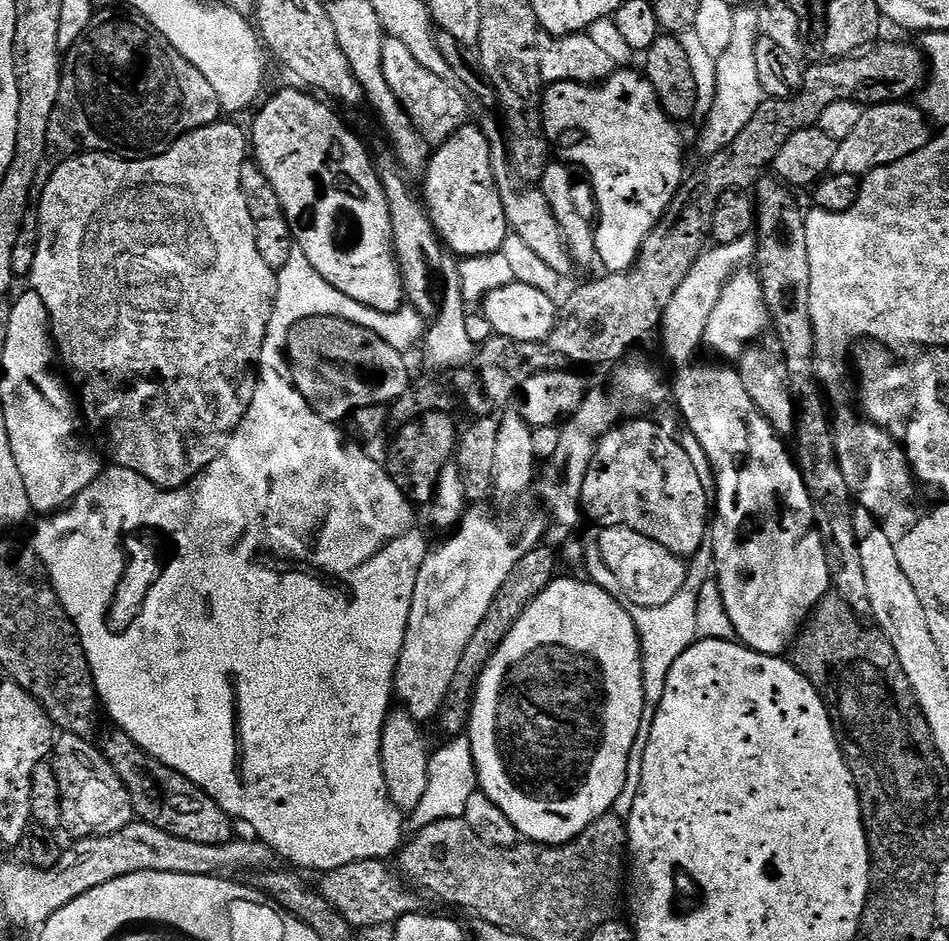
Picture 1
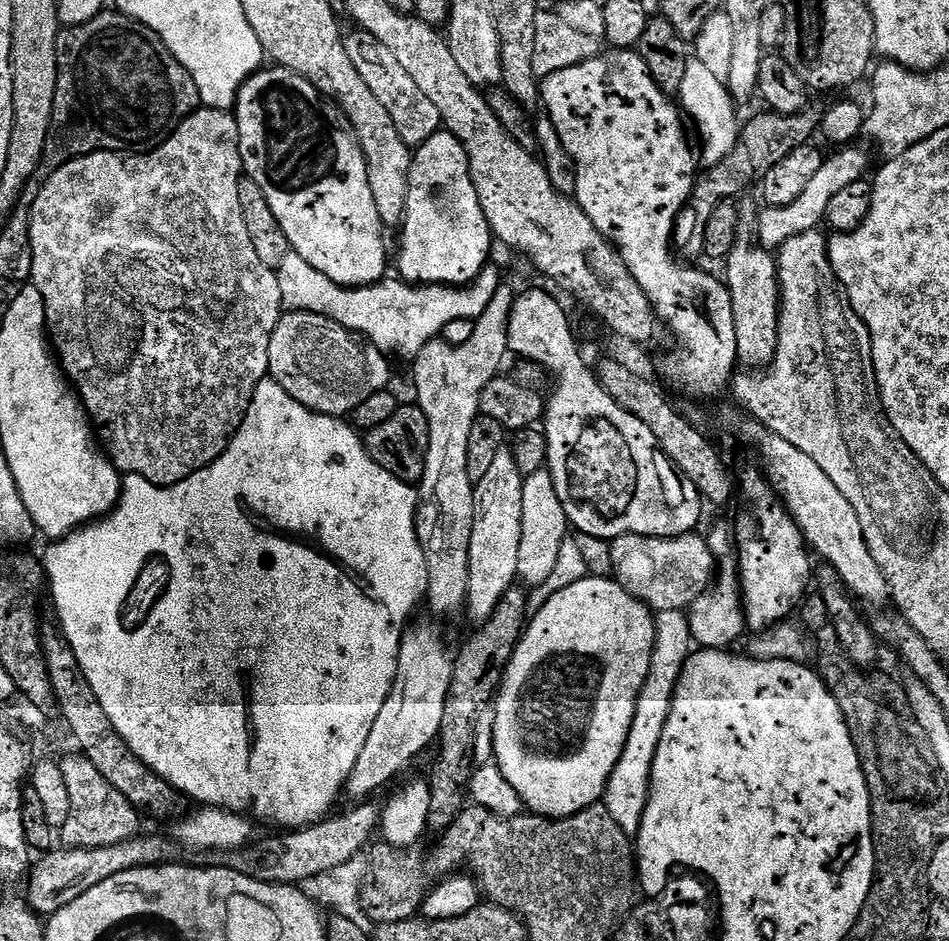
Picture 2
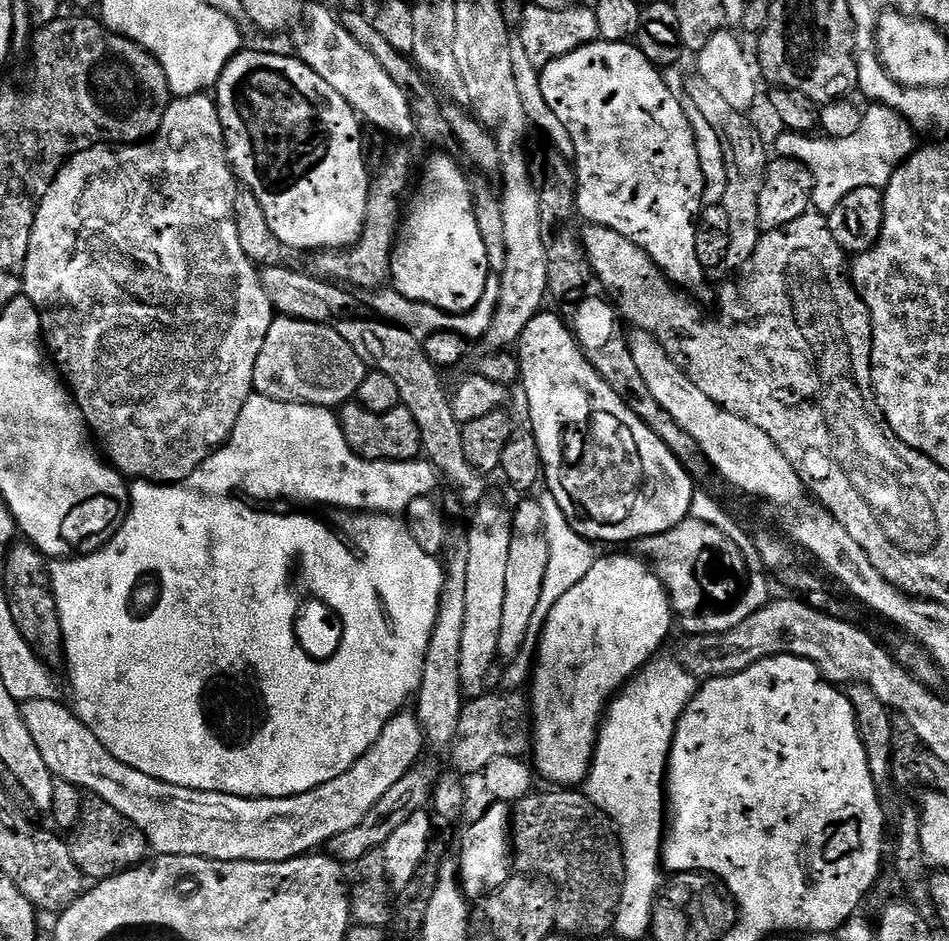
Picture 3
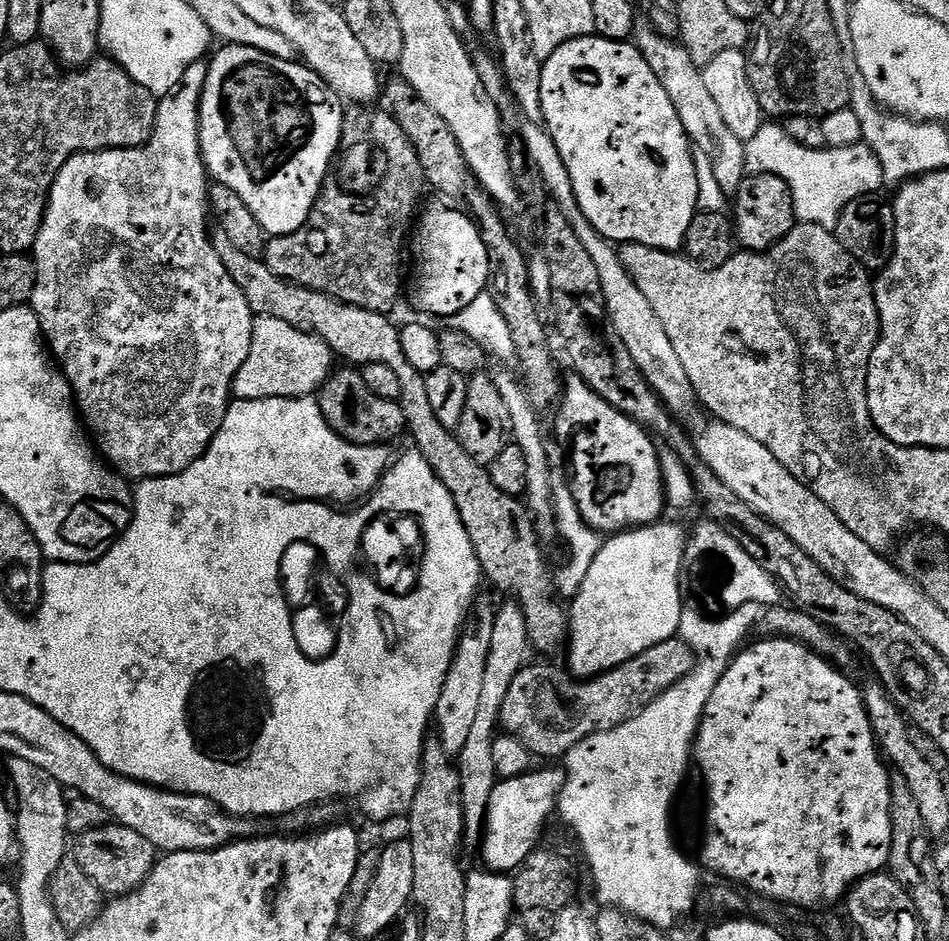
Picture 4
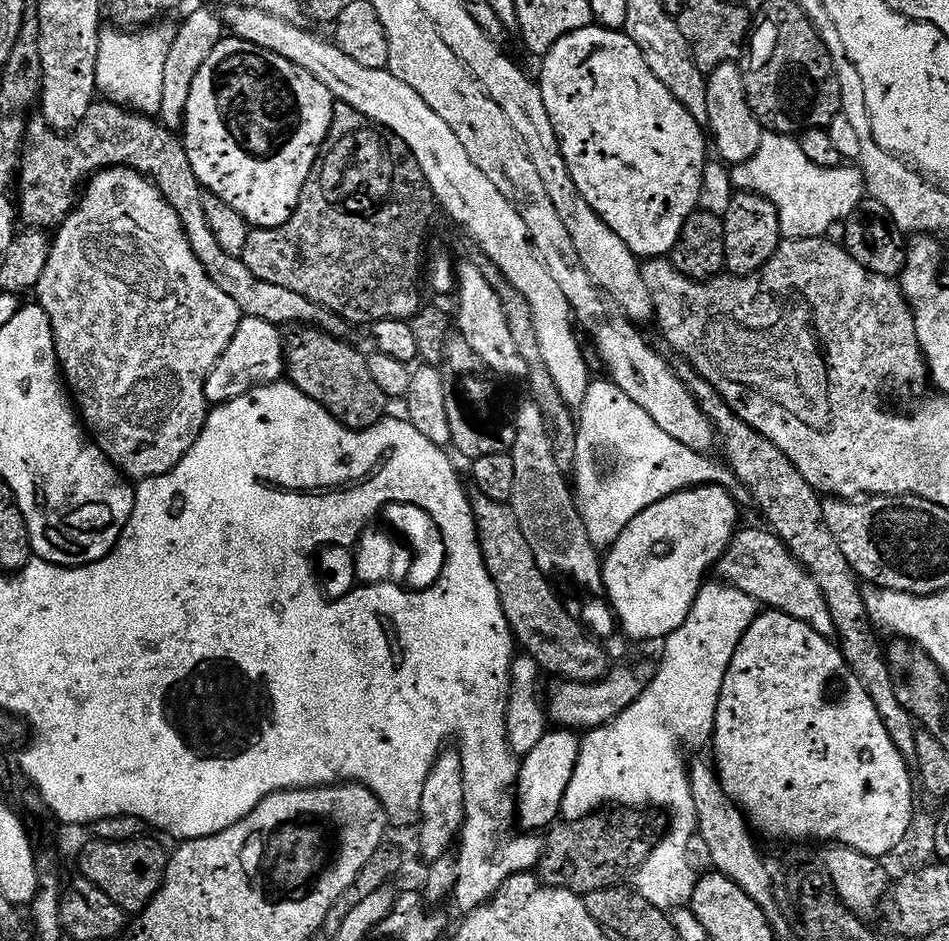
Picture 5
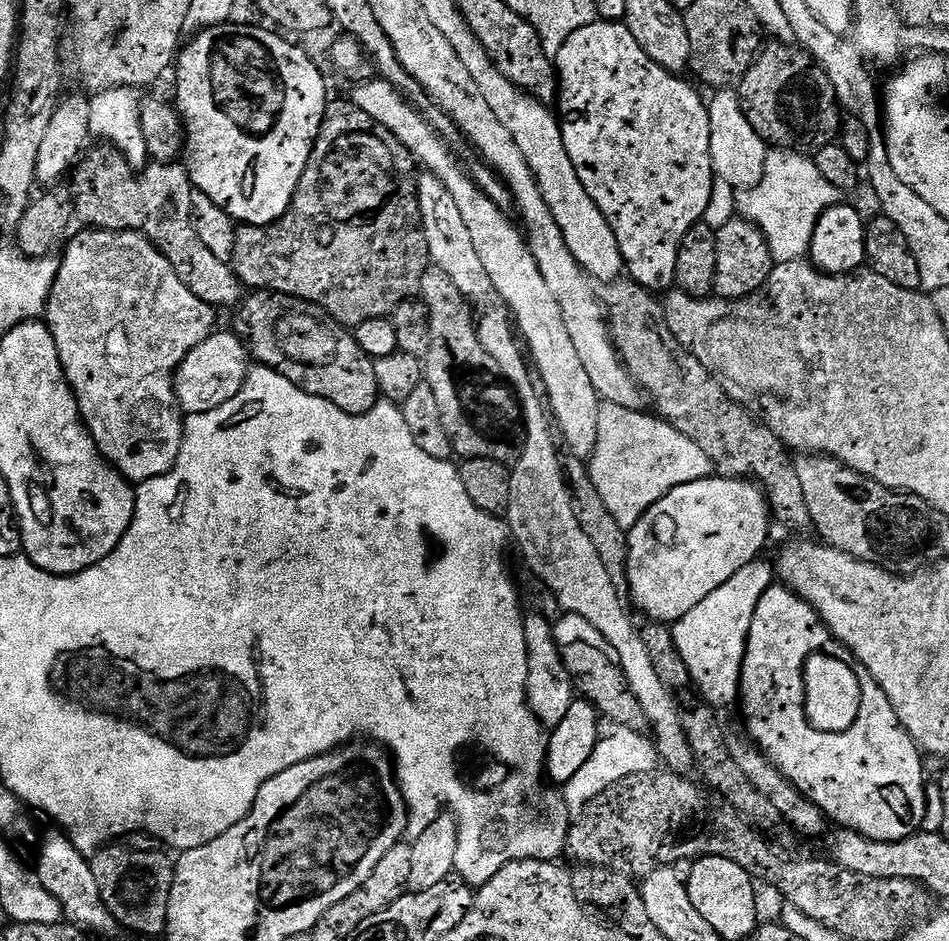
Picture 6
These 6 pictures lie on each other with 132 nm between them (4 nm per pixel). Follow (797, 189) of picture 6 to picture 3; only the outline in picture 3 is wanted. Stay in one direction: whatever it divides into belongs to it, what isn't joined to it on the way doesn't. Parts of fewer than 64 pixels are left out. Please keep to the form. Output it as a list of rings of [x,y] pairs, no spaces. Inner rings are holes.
[[[873,103],[864,113],[862,130],[854,134],[854,138],[838,138],[830,140],[819,138],[812,140],[811,135],[803,132],[781,131],[781,136],[774,144],[777,157],[797,160],[810,170],[812,175],[812,203],[815,211],[827,214],[850,194],[850,190],[858,190],[862,186],[887,188],[890,178],[897,168],[916,151],[918,133],[904,116],[899,116],[885,104]]]

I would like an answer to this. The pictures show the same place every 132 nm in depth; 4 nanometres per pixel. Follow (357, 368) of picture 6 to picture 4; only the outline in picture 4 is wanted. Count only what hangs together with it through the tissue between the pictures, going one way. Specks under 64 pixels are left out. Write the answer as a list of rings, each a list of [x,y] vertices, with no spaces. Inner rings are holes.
[[[352,366],[340,367],[333,371],[318,393],[320,409],[332,430],[351,444],[388,446],[399,441],[396,439],[405,435],[408,427],[403,407],[395,400],[378,398],[378,394],[366,386],[363,371]]]

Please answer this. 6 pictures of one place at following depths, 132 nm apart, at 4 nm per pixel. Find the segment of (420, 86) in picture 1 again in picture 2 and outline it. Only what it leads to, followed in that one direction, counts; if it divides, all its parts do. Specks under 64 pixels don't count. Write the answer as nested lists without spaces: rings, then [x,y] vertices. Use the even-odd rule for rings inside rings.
[[[363,30],[355,31],[344,36],[346,54],[350,54],[350,62],[354,62],[354,70],[362,74],[363,81],[366,82],[366,86],[370,86],[370,91],[377,96],[378,102],[386,106],[390,118],[394,118],[394,126],[398,126],[398,134],[402,134],[407,144],[409,146],[425,144],[431,136],[441,131],[438,108],[434,106],[434,102],[430,102],[430,98],[426,98],[426,94],[422,94],[422,90],[418,90],[414,78],[406,74],[406,69],[399,64],[398,58],[394,58],[389,48],[379,44],[374,34]]]

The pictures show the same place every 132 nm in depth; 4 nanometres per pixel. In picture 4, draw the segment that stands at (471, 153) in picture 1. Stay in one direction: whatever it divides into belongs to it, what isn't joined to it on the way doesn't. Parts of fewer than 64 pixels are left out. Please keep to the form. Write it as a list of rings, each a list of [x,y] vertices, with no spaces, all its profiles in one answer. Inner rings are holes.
[[[444,204],[438,205],[437,208],[427,208],[423,209],[410,240],[410,256],[411,259],[412,256],[416,259],[416,293],[413,294],[412,300],[416,303],[417,313],[425,312],[445,318],[465,310],[466,306],[470,306],[489,287],[488,251],[482,242],[478,226],[467,211],[459,207],[447,208]]]

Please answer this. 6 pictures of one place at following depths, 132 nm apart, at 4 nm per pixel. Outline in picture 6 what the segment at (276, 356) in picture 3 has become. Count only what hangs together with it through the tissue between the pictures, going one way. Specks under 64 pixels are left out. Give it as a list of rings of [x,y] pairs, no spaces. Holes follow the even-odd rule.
[[[213,331],[194,350],[186,354],[180,367],[176,369],[174,383],[176,386],[176,403],[180,405],[181,413],[197,416],[203,412],[214,410],[230,398],[234,398],[242,390],[250,371],[250,352],[245,341],[237,336],[235,331]]]

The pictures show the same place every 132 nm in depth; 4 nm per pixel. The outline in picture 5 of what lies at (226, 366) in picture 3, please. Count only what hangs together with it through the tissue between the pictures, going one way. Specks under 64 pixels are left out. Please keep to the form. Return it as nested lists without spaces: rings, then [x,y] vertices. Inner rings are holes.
[[[200,8],[192,12],[184,20],[184,25],[179,25],[176,36],[172,39],[170,54],[166,56],[166,70],[162,80],[162,106],[159,119],[165,128],[176,130],[181,127],[186,102],[190,98],[190,86],[194,78],[198,78],[198,70],[202,70],[202,62],[214,54],[214,46],[225,39],[226,27],[221,13],[211,12],[208,8]],[[109,168],[97,172],[83,185],[72,213],[64,219],[64,223],[59,228],[55,229],[51,237],[49,260],[34,292],[36,296],[40,295],[39,306],[42,310],[46,310],[50,318],[50,326],[54,330],[56,356],[60,360],[60,371],[74,397],[78,415],[85,429],[90,433],[91,439],[95,440],[100,449],[108,455],[111,464],[133,481],[149,480],[155,476],[166,476],[169,472],[173,472],[178,462],[182,462],[182,458],[190,454],[190,446],[198,442],[206,426],[210,411],[210,405],[204,393],[206,378],[210,370],[214,370],[218,358],[222,358],[222,354],[230,346],[240,325],[242,313],[234,298],[230,298],[230,294],[222,294],[222,290],[218,290],[218,286],[208,277],[204,267],[198,262],[188,236],[184,233],[182,222],[174,206],[170,206],[168,197],[163,196],[147,176],[130,168]]]

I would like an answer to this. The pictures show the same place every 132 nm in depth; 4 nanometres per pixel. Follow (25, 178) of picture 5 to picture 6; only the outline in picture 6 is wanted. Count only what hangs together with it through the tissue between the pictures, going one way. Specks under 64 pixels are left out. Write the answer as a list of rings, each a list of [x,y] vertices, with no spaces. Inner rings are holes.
[[[112,146],[100,147],[104,148],[96,148],[92,153],[89,151],[75,165],[74,171],[71,173],[73,176],[70,191],[75,219],[81,220],[84,223],[81,225],[87,226],[89,229],[101,232],[141,232],[172,263],[178,278],[182,278],[184,285],[198,298],[202,298],[202,302],[212,305],[216,310],[221,310],[220,308],[235,309],[244,299],[246,289],[236,277],[236,271],[232,269],[231,263],[214,258],[214,254],[210,254],[210,250],[206,250],[202,238],[198,238],[198,230],[194,230],[192,211],[190,210],[190,198],[194,189],[192,180],[188,177],[187,167],[180,162],[152,162],[143,169],[145,172],[141,174],[139,180],[132,173],[135,172],[133,165],[129,164],[128,157],[123,152]]]

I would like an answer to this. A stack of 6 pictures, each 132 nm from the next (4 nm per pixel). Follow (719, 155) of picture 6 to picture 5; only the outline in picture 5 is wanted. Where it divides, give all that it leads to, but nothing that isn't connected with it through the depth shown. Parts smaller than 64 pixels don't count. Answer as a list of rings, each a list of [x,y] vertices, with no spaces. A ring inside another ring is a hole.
[[[733,62],[718,66],[718,70],[714,70],[707,77],[707,81],[706,106],[708,107],[708,118],[706,128],[710,133],[715,155],[717,152],[721,156],[717,157],[728,166],[744,164],[750,158],[754,158],[754,154],[758,154],[758,146],[762,142],[764,132],[760,121],[757,120],[756,115],[752,113],[752,108],[748,105],[744,72],[741,65]]]

